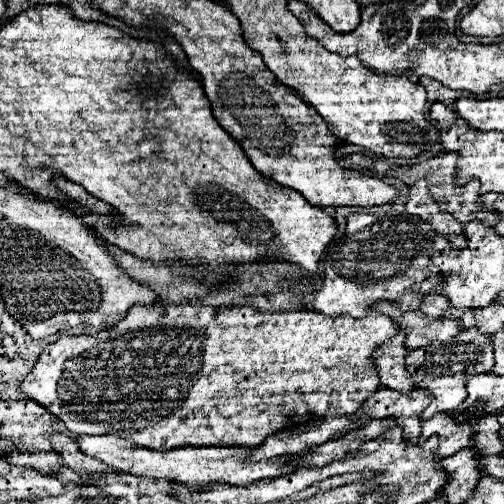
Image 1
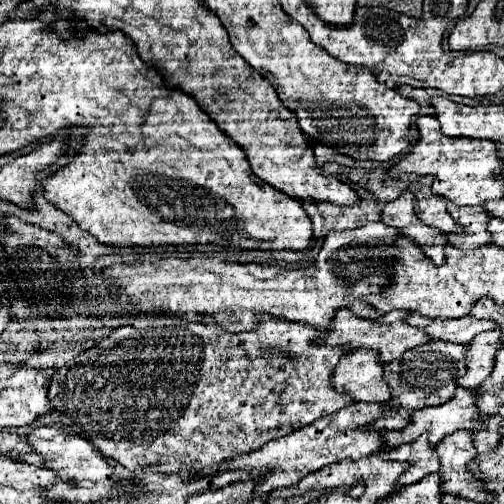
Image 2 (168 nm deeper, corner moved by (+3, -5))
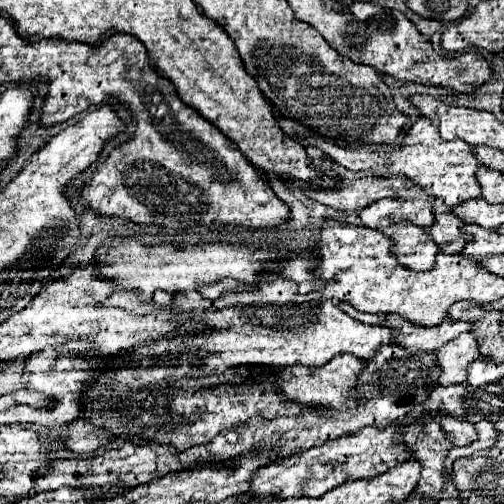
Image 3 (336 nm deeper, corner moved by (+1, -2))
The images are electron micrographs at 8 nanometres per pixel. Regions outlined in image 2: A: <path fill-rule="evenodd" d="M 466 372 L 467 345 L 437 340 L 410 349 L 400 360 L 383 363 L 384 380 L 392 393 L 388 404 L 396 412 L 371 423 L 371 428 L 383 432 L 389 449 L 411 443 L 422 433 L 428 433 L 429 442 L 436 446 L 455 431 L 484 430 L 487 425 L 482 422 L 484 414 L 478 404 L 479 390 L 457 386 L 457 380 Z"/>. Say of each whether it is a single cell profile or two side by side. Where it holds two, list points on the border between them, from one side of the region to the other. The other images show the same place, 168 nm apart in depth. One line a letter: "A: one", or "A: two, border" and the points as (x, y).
A: two, border (457, 386), (449, 400), (419, 408), (403, 428), (382, 431)

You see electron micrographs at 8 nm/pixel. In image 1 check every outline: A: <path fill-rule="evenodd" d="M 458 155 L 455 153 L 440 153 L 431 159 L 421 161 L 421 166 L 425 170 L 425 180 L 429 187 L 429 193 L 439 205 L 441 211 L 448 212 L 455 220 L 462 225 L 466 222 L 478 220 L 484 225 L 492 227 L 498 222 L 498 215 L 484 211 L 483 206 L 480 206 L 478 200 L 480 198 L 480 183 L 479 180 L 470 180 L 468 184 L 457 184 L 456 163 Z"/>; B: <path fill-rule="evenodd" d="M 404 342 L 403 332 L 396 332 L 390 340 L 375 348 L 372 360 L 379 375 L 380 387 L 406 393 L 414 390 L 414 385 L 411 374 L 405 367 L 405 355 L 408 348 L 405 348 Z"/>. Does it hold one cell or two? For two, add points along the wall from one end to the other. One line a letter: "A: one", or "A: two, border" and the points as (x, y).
A: one
B: one

